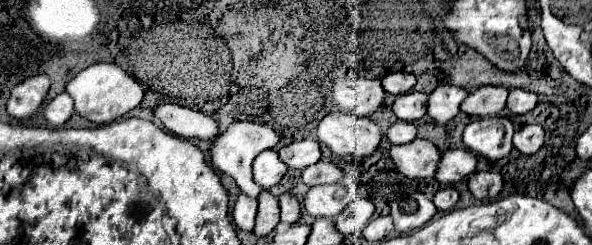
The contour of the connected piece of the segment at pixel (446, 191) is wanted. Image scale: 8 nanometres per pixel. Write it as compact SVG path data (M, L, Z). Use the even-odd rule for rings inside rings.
M449 186L449 188L441 188L441 190L435 194L435 198L433 198L435 206L437 206L439 210L443 210L443 212L455 208L457 200L459 200L459 194L457 194L457 190L455 190L453 186Z

